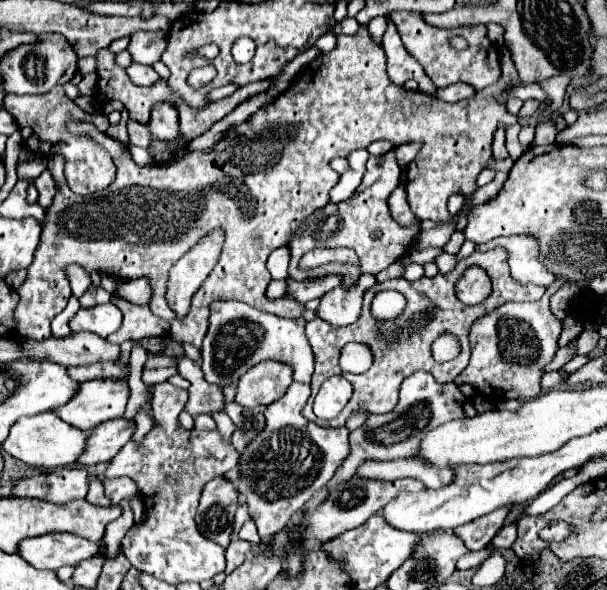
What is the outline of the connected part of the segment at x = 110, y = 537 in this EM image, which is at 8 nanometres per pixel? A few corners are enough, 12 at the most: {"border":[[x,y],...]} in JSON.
{"border":[[128,499],[120,501],[120,519],[106,527],[104,557],[116,555],[122,537],[134,525]]}

